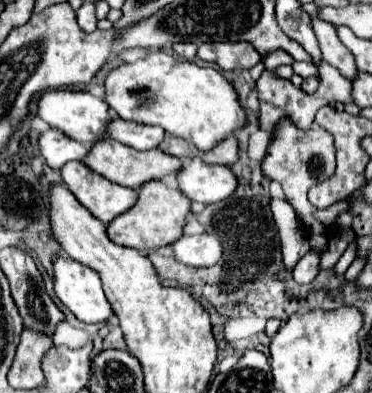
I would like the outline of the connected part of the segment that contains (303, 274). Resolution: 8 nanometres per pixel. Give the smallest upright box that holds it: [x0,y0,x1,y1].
[293,248,321,284]

